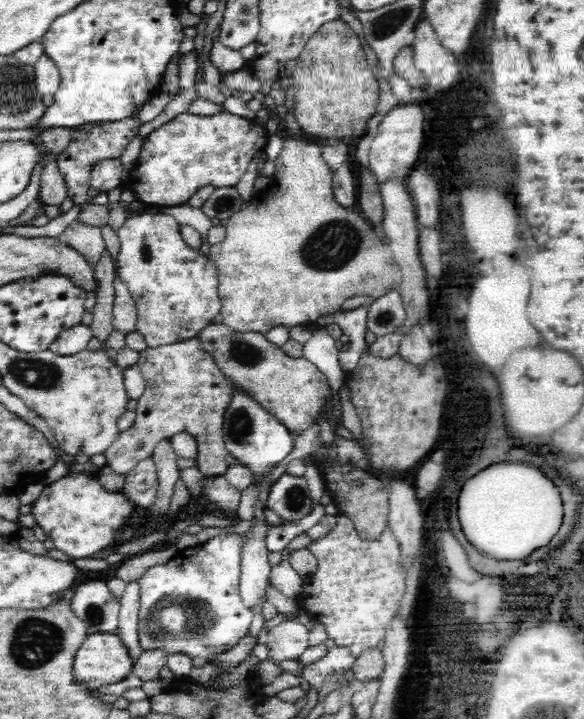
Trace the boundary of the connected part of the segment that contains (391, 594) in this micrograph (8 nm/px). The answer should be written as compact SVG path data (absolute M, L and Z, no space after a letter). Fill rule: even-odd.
M336 513L336 524L322 538L312 540L306 548L316 557L316 570L302 577L302 590L298 595L305 614L324 624L327 638L332 638L336 647L346 647L356 658L367 648L382 645L388 623L396 616L400 600L406 592L406 570L401 562L399 542L386 524L381 536L374 541L361 540L352 521L341 513Z

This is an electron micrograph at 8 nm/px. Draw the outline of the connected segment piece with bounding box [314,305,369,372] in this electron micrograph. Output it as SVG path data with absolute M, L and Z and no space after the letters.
M362 305L351 310L339 309L332 314L320 316L314 322L322 329L326 329L332 323L337 324L344 334L348 334L350 352L348 356L340 356L340 367L344 372L353 371L358 366L363 352L366 352L368 344L364 340L364 334L368 331L366 326L368 309Z

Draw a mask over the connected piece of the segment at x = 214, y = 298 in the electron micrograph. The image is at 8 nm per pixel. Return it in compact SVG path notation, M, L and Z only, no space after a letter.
M146 208L141 211L140 215L136 215L126 220L126 222L117 230L117 235L120 244L120 254L118 254L117 262L117 276L126 283L127 290L130 291L131 298L135 302L137 307L137 322L136 330L144 337L146 341L146 346L150 348L158 348L164 346L165 344L174 344L178 341L183 341L186 339L195 338L206 325L210 325L212 319L220 312L221 304L220 297L218 297L218 276L217 268L214 265L214 261L209 261L204 258L202 254L198 254L196 250L191 250L186 243L182 240L180 236L180 223L174 218L166 213L160 213L156 209Z

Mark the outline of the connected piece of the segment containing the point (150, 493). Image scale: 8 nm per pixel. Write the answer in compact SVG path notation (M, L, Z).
M151 458L138 462L134 470L125 476L125 484L121 491L137 508L150 508L158 498L156 486L155 463Z

